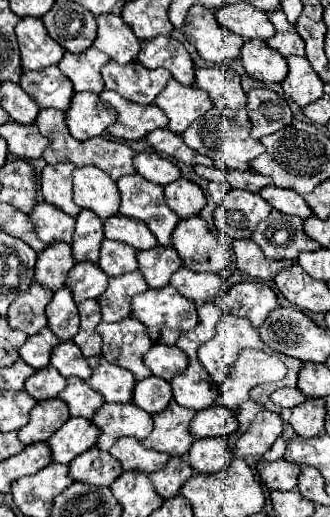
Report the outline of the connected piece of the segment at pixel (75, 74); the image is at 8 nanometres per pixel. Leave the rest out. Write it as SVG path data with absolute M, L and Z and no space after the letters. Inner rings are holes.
M95 46L87 48L83 54L65 54L59 62L59 70L73 82L75 92L95 92L103 90L101 68L109 62L109 56L99 52Z

